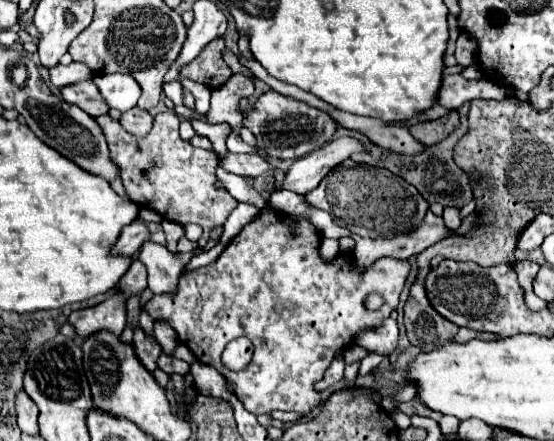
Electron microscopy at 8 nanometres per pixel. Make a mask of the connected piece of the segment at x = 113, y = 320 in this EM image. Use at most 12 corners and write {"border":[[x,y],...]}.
{"border":[[115,293],[95,307],[73,311],[69,321],[81,339],[99,329],[121,335],[125,299]]}

